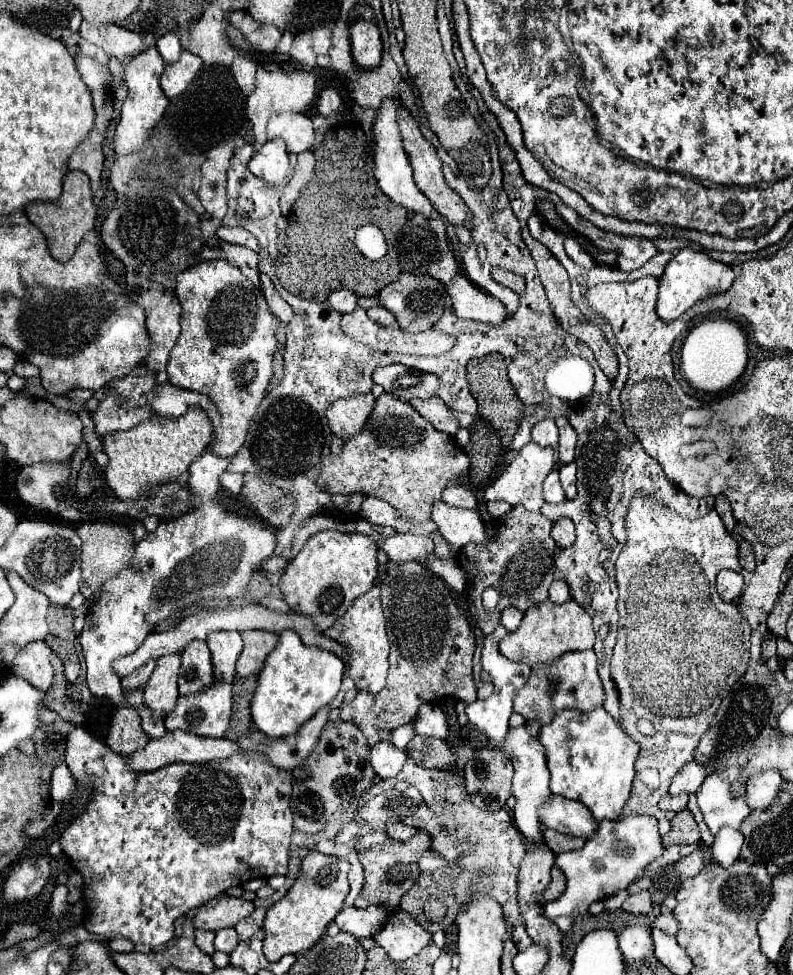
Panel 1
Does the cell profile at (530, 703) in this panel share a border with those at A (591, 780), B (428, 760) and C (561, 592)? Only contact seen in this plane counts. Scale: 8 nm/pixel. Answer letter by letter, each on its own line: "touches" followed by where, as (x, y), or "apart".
A: touches (571, 708)
B: apart
C: apart

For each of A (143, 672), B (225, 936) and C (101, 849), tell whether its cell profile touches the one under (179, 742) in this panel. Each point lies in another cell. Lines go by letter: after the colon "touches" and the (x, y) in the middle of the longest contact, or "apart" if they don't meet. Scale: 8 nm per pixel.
A: apart
B: apart
C: touches (171, 763)

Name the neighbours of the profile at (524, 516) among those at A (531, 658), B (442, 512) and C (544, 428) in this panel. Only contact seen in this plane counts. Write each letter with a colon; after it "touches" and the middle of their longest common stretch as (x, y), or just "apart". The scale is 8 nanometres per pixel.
A: touches (535, 604)
B: touches (470, 542)
C: apart

